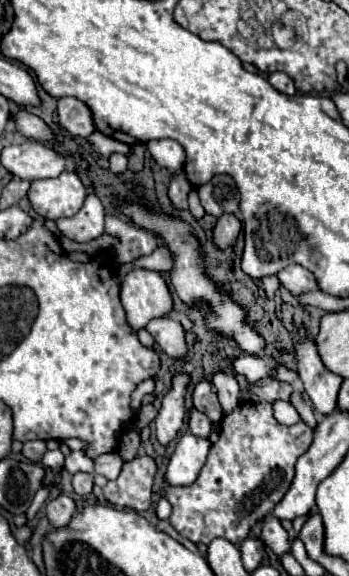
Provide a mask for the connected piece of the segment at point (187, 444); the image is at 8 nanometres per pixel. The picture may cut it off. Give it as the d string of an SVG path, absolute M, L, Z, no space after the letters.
M190 431L184 433L178 443L176 449L170 457L168 469L166 469L166 481L170 485L188 485L194 483L200 469L206 463L208 451L210 451L210 441L198 435L192 435Z

